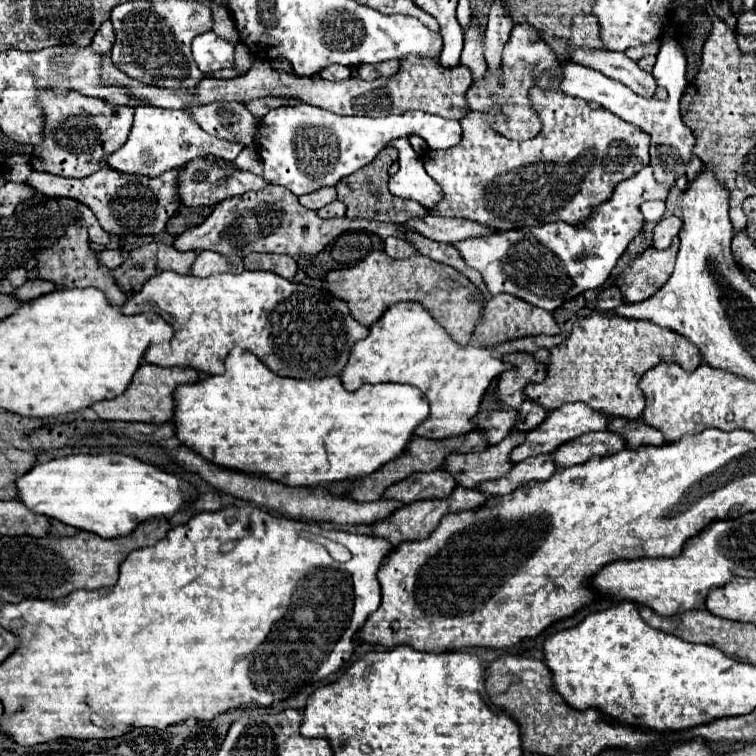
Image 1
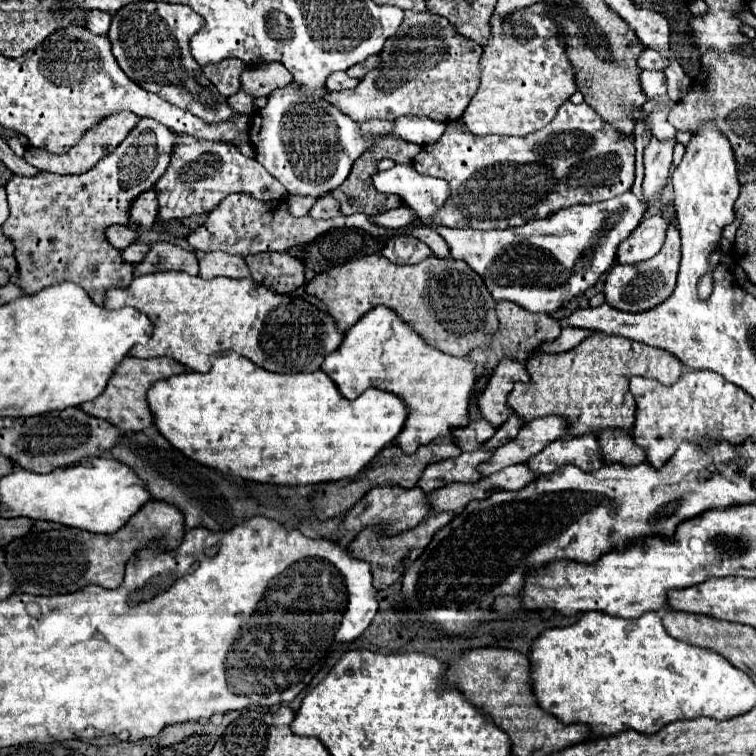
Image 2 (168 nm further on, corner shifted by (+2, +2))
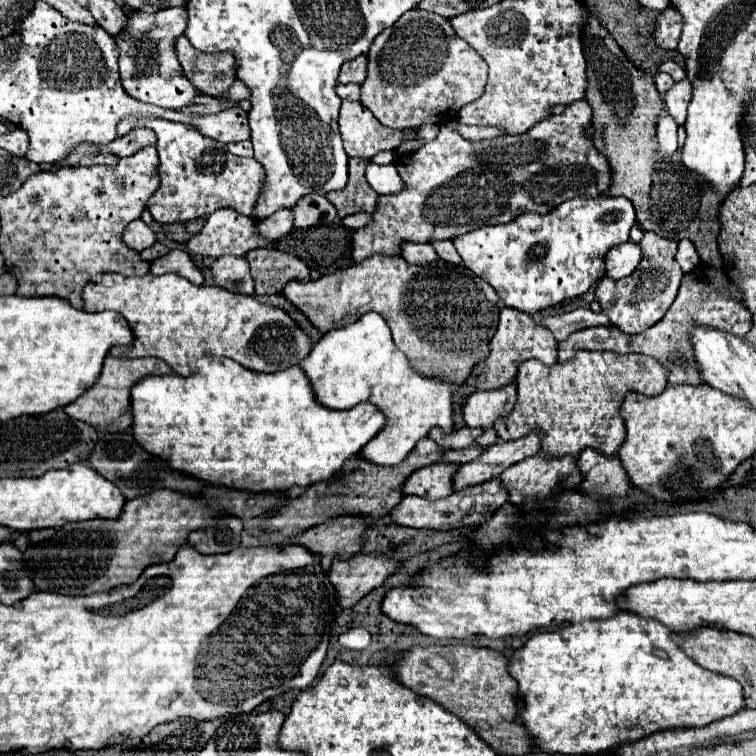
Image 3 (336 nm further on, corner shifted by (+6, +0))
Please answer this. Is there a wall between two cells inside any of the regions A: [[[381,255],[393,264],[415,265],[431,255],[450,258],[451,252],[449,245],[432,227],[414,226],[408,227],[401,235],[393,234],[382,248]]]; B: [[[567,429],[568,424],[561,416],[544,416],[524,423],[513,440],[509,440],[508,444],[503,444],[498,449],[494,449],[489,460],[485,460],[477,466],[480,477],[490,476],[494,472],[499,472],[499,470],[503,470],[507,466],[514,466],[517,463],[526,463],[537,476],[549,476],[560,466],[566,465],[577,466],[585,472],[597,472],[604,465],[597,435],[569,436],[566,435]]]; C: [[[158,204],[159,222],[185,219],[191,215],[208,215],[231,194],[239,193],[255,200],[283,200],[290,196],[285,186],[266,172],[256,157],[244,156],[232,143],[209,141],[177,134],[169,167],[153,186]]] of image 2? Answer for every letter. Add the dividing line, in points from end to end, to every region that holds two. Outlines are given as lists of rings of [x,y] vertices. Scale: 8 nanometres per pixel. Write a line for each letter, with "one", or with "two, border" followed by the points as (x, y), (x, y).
A: two, border (403, 233), (408, 233), (420, 239), (432, 254)
B: two, border (566, 435), (548, 443), (526, 463)
C: one

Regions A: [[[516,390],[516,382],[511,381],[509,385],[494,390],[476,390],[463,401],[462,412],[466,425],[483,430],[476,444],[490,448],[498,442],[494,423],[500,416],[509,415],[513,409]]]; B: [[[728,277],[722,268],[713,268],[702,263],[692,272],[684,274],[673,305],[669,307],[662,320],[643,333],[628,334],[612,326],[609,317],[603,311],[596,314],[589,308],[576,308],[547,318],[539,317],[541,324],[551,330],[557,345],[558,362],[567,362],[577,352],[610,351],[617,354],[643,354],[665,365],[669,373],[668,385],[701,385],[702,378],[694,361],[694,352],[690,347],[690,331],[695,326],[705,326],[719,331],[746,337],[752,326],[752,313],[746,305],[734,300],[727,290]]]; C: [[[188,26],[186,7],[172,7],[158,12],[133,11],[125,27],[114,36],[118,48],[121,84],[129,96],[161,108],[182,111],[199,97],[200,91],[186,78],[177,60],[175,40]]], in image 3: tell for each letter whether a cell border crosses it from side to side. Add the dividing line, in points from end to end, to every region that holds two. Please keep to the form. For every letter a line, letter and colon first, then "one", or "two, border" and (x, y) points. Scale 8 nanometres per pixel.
A: one
B: two, border (612, 326), (595, 325), (577, 329), (564, 339), (558, 341)
C: one

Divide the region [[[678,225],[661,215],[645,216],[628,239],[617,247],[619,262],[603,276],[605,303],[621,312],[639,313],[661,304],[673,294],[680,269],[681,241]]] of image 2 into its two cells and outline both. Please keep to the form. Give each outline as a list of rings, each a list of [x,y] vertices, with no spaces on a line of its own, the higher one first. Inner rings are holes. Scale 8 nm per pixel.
[[[661,215],[645,216],[639,226],[628,236],[628,239],[623,240],[617,247],[618,264],[637,264],[658,254],[663,247],[669,223],[671,222],[662,218]]]
[[[673,221],[667,227],[663,247],[658,254],[637,264],[617,264],[611,267],[602,278],[605,303],[611,308],[621,310],[621,312],[639,313],[655,308],[662,301],[667,300],[673,294],[677,285],[682,258],[680,236],[678,225]]]

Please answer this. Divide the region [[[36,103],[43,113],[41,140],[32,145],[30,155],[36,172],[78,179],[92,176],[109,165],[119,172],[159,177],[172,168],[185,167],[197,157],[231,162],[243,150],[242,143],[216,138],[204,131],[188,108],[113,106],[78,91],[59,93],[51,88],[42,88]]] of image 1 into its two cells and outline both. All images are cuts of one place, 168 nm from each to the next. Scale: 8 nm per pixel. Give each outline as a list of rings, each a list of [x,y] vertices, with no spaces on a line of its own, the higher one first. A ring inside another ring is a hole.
[[[42,88],[36,103],[43,113],[41,140],[32,145],[30,155],[36,172],[75,179],[92,176],[102,170],[107,165],[107,158],[125,144],[133,127],[134,107],[113,106],[78,91],[59,93],[55,89]]]
[[[144,104],[134,107],[134,121],[129,138],[107,158],[107,165],[119,172],[159,177],[172,168],[185,167],[197,157],[231,162],[239,157],[242,150],[242,143],[216,138],[204,131],[195,122],[188,108],[167,109]]]

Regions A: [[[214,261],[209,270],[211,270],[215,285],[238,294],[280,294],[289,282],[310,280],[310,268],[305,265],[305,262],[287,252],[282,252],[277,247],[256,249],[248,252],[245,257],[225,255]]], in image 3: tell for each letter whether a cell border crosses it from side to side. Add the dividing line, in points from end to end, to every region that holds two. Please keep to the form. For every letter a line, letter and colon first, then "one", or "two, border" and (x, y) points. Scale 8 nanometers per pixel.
A: two, border (245, 257), (249, 266), (254, 294)

